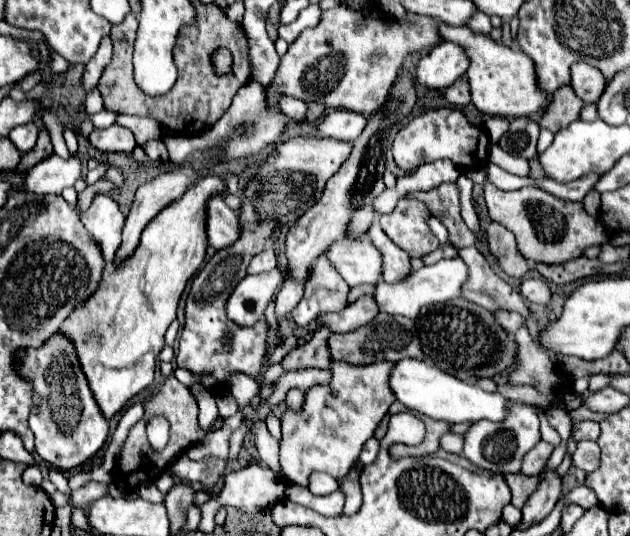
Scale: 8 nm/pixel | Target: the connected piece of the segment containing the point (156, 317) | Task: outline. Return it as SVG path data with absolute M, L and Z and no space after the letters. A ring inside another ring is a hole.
M204 176L198 182L194 182L180 196L180 200L174 200L166 208L162 208L144 228L138 248L126 260L122 260L112 272L104 272L98 290L84 304L76 306L72 314L58 328L58 332L62 336L68 336L68 340L72 342L78 362L82 366L82 372L88 378L92 396L98 408L104 412L106 420L110 420L118 410L122 410L130 398L134 398L138 392L142 392L146 386L152 384L154 372L156 372L156 358L160 350L164 348L164 334L170 322L176 318L180 296L188 280L200 270L206 258L208 200L212 200L214 196L220 196L226 190L228 188L224 182L224 176Z

